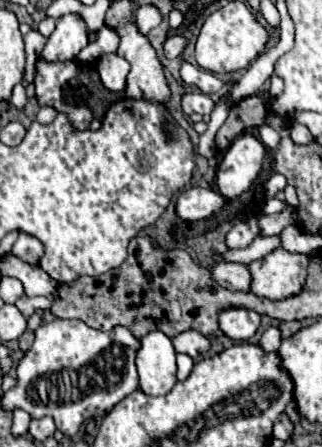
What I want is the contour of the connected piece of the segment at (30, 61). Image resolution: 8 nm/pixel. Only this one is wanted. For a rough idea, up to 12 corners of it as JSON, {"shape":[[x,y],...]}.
{"shape":[[31,30],[25,34],[27,68],[23,86],[33,82],[35,60],[47,38]]}

